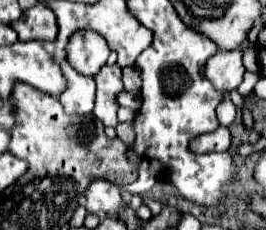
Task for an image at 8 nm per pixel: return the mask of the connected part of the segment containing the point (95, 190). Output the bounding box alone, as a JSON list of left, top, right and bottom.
[83,178,125,214]

